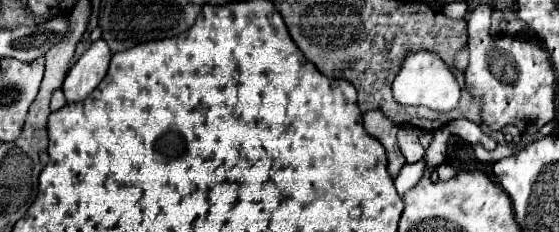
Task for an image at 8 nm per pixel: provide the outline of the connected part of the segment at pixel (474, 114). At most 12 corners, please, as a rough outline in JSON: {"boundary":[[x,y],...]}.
{"boundary":[[461,83],[461,117],[481,125],[481,106]]}

